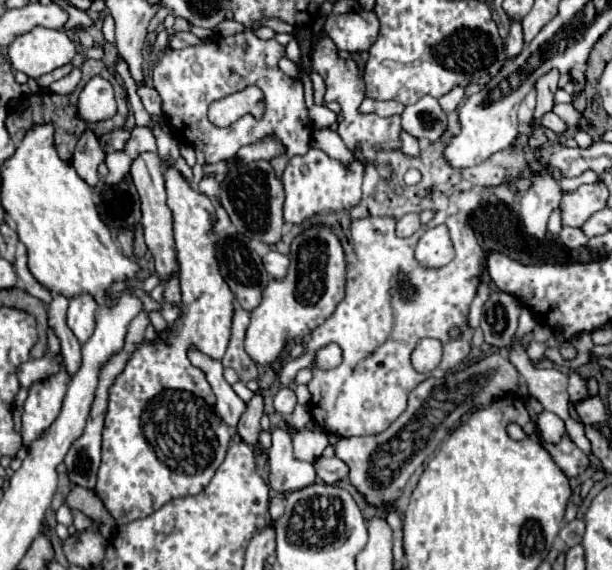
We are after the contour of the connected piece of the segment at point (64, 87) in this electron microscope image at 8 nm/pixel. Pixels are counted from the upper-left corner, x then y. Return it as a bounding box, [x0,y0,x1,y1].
[49,67,81,95]

